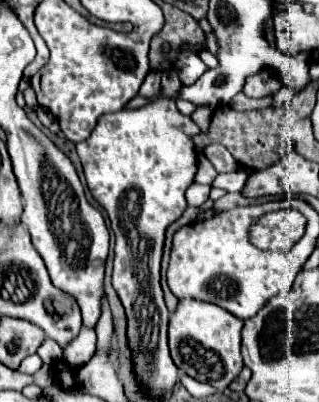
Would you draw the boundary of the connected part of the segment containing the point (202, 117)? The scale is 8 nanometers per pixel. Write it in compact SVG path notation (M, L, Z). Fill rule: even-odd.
M200 106L199 110L191 116L197 124L199 124L199 128L203 130L203 132L207 132L211 118L212 118L213 112L209 109L207 106Z

